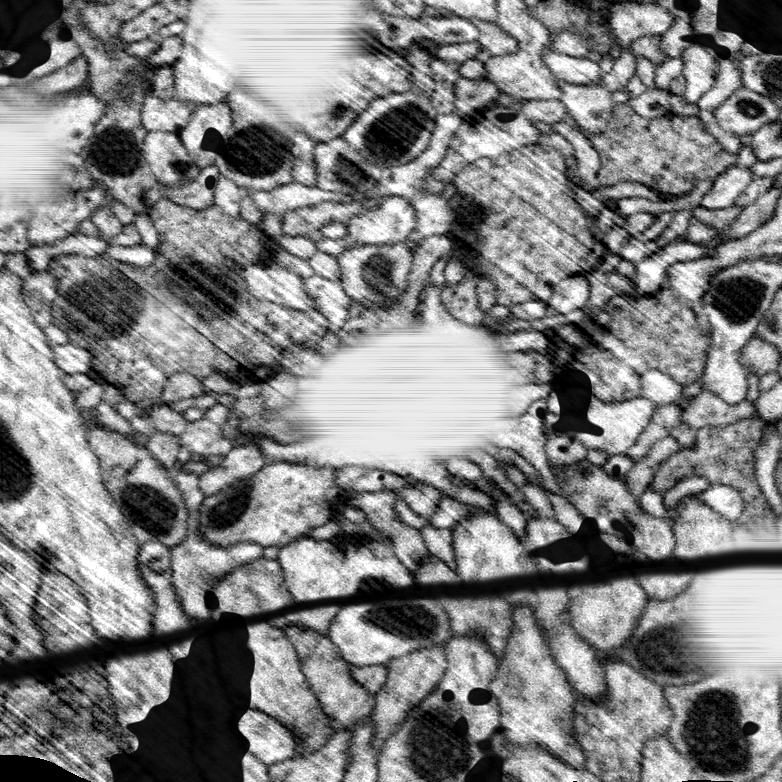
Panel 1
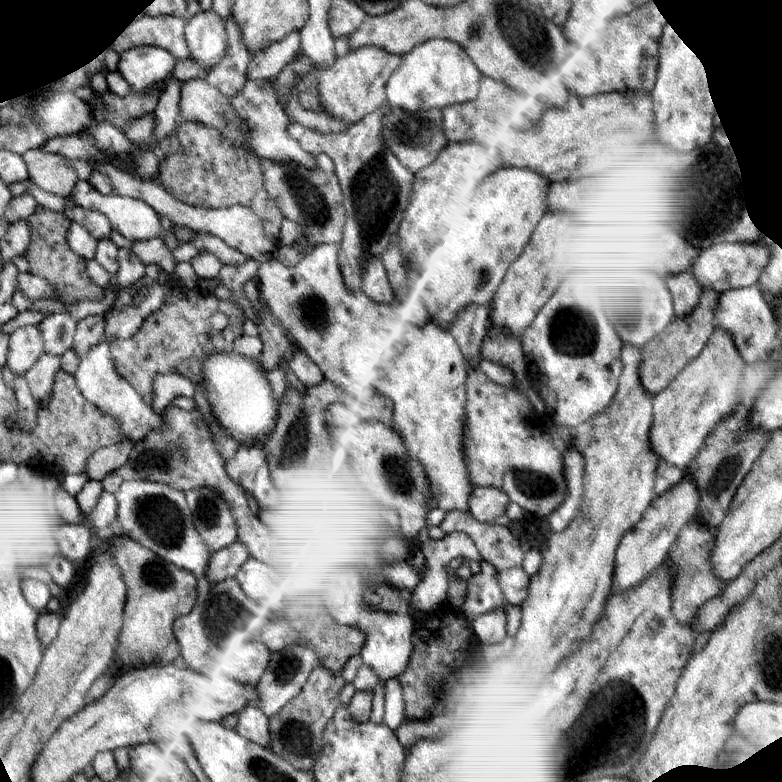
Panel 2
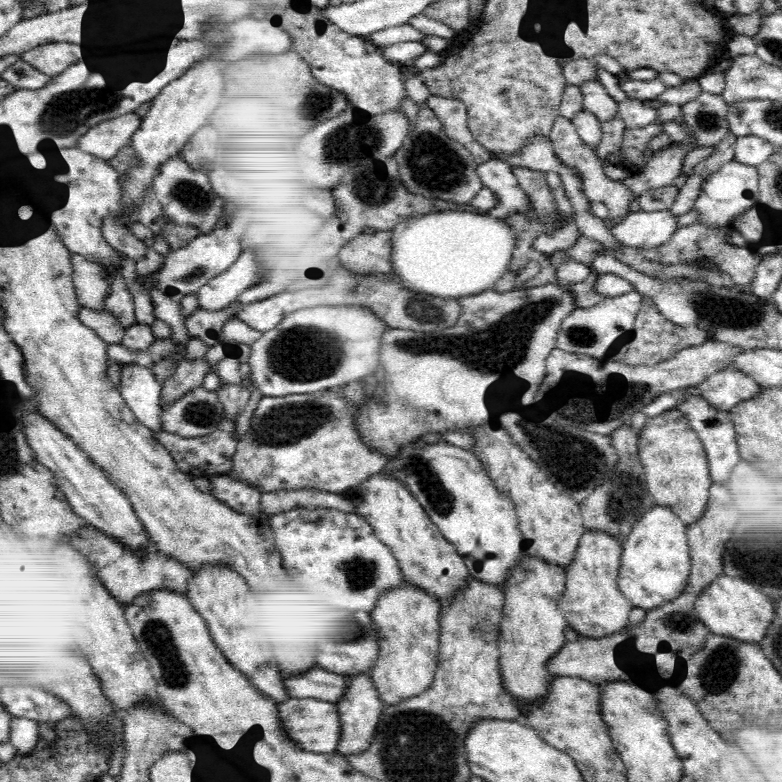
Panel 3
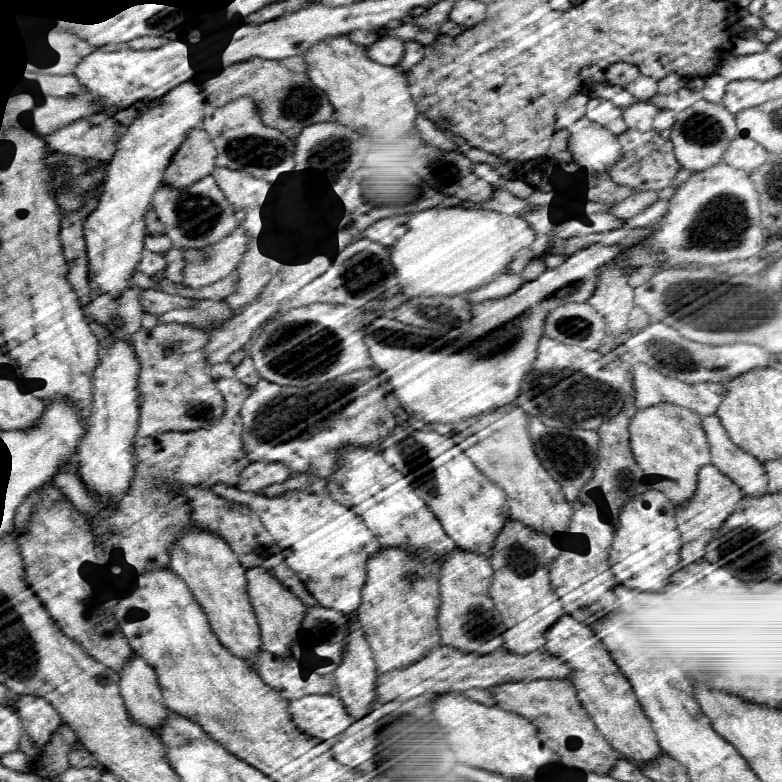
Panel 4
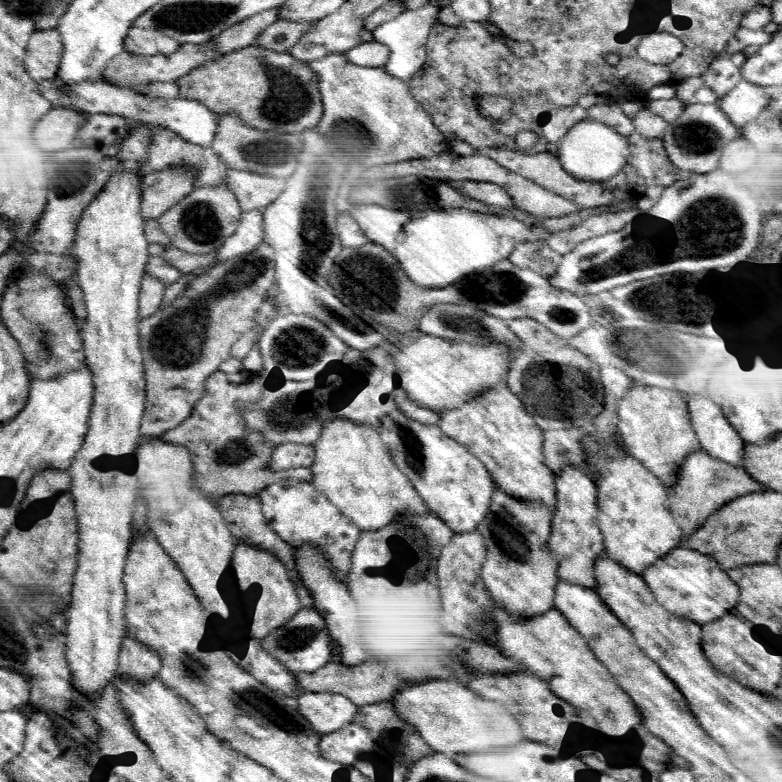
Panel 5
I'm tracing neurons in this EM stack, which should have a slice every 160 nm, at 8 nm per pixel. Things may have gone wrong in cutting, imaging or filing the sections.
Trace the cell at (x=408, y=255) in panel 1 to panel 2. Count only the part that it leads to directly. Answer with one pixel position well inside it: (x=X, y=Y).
(x=299, y=458)

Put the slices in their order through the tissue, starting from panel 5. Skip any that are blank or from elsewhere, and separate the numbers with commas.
5, 4, 3, 2, 1

